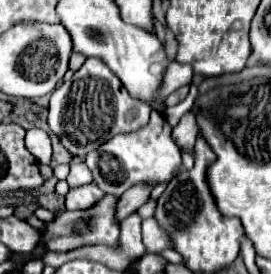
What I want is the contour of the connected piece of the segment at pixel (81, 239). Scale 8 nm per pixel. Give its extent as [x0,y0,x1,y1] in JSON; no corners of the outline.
[42,195,120,251]

